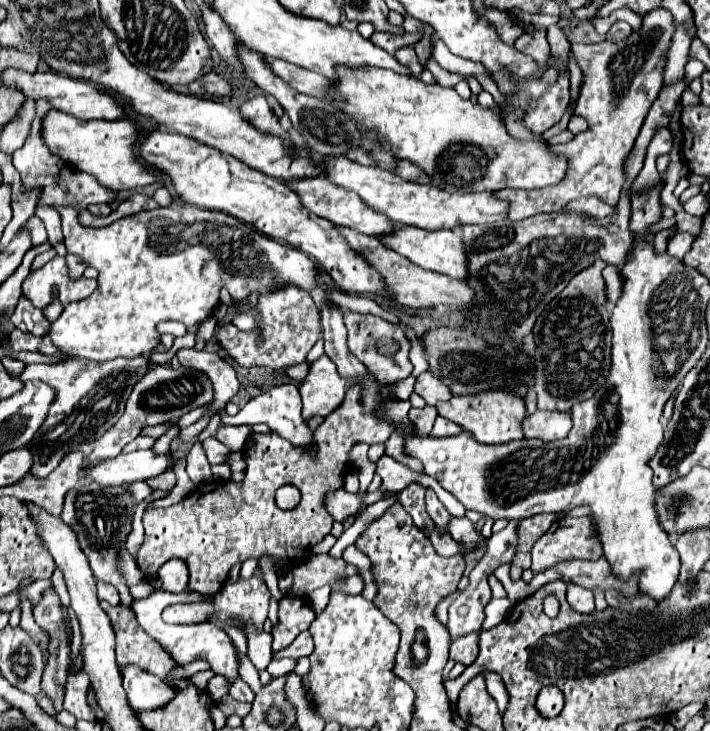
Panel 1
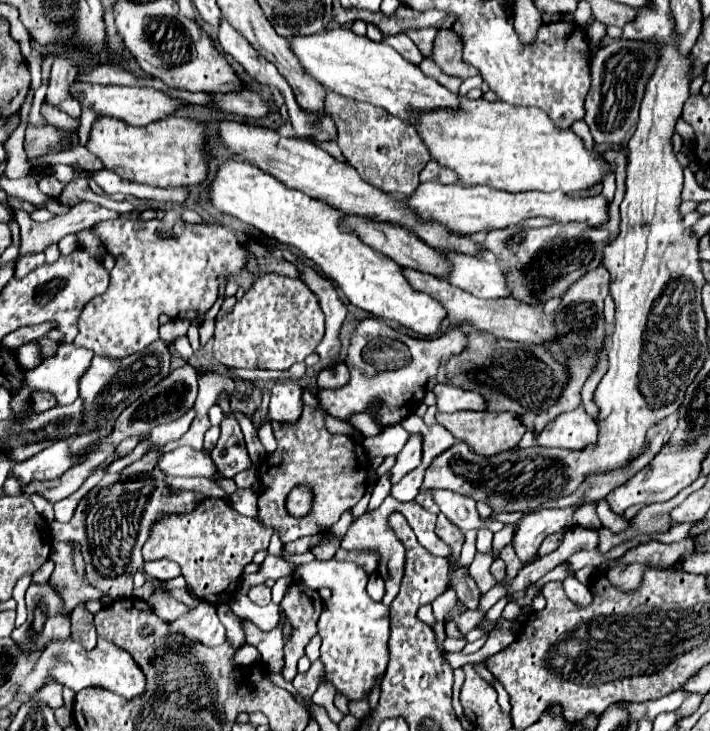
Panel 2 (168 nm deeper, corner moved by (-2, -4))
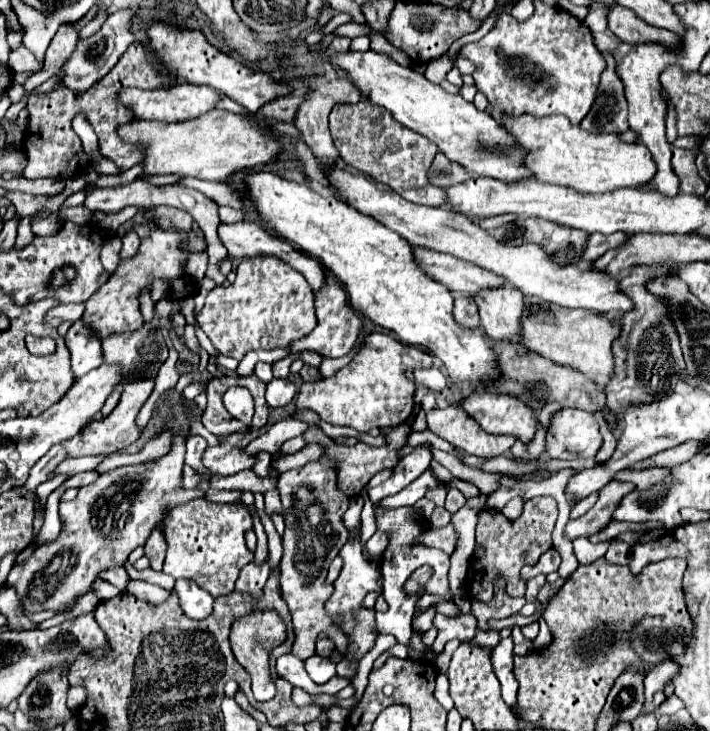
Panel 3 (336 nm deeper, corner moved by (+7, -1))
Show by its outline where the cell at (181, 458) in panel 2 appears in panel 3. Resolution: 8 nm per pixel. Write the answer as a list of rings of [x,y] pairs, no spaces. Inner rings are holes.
[[[220,443],[216,447],[206,447],[202,453],[202,465],[214,475],[234,475],[242,469],[252,469],[254,457],[246,455],[240,447]]]

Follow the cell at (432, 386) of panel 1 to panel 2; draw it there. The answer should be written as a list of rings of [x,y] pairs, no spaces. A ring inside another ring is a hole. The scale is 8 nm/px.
[[[437,384],[433,392],[437,396],[439,412],[459,412],[459,410],[485,412],[485,410],[489,410],[487,400],[483,396],[477,396],[477,392],[465,392],[451,384]]]

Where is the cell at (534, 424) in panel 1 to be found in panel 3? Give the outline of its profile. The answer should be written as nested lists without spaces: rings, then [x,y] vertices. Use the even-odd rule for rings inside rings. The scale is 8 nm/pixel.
[[[560,409],[550,417],[546,453],[552,459],[594,457],[602,445],[598,423],[588,411]]]

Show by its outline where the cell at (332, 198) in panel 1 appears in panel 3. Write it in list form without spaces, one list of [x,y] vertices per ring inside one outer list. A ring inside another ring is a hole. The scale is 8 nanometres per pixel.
[[[414,247],[414,261],[430,279],[446,285],[454,295],[472,295],[480,289],[504,283],[500,275],[488,273],[468,261],[432,249]]]

